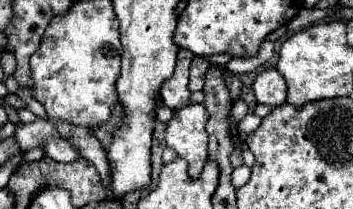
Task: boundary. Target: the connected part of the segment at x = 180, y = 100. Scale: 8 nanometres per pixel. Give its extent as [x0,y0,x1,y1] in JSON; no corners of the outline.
[160,49,192,109]

